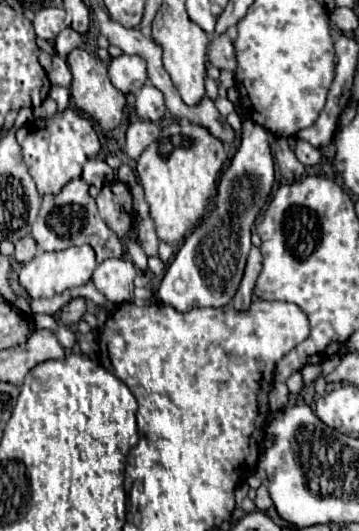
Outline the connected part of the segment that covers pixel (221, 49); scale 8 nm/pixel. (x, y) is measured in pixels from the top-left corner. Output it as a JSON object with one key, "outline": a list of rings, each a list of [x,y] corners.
{"outline":[[[226,33],[214,37],[208,45],[208,61],[218,67],[218,69],[226,69],[226,71],[234,71],[236,69],[236,55],[234,55],[234,45],[230,41],[230,37]]]}

